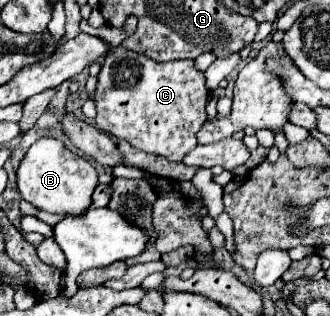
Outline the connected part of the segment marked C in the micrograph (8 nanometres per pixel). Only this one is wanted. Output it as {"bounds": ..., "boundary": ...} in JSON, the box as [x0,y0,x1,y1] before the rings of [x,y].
{"bounds":[92,46,208,162],"boundary":[[[116,46],[102,64],[98,90],[92,98],[96,100],[96,126],[100,130],[118,140],[128,140],[142,152],[180,162],[198,144],[196,132],[206,122],[208,96],[206,78],[194,66],[194,60],[156,62],[124,46]]]}

